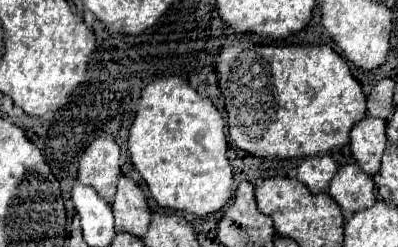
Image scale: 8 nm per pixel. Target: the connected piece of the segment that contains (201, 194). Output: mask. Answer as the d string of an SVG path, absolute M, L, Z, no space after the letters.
M164 76L142 90L128 150L134 168L162 208L202 218L220 212L232 198L234 174L226 158L224 118L208 98L200 98L180 76Z

